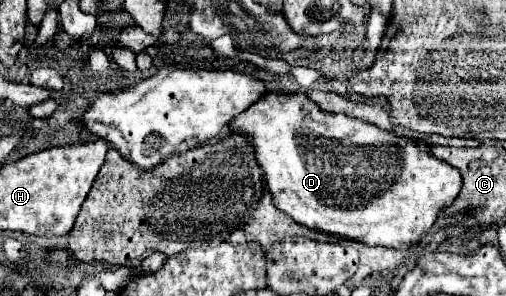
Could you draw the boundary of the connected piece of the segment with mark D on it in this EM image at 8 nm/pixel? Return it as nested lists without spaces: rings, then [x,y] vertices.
[[[303,90],[267,92],[233,120],[231,130],[253,138],[257,162],[273,194],[273,202],[281,212],[311,230],[359,240],[367,246],[409,250],[431,230],[439,212],[451,206],[461,192],[461,172],[457,168],[419,150],[419,146],[405,136],[383,132],[373,124],[347,118],[345,114],[321,112]]]

